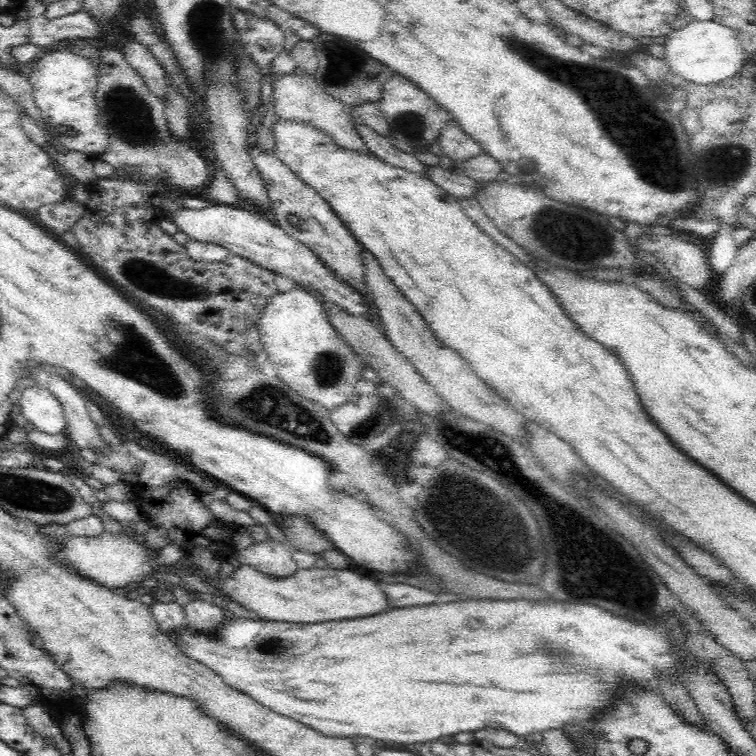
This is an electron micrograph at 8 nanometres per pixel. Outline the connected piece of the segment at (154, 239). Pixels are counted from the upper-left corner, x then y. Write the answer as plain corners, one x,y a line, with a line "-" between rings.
118,176
96,179
88,184
88,201
84,205
84,216
76,222
71,234
63,241
76,240
78,252
82,252
92,264
108,272
108,276
118,282
124,290
132,292
136,298
146,300
156,310
168,314
168,320
179,328
206,338
223,351
234,356
258,355
264,351
258,322
267,308
268,302
278,294
276,273
258,266
250,259
230,255
222,262
196,262
186,252
185,245
178,244
171,235
164,233
164,210
161,208
162,186
156,182
122,178

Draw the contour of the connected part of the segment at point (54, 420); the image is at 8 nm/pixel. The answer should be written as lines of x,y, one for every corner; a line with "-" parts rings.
36,384
22,390
21,413
28,422
46,434
64,433
66,417
62,404
50,390

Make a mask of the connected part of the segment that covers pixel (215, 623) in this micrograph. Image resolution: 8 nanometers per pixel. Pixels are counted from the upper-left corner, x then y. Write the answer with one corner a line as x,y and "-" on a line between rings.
191,599
183,609
186,624
206,636
214,636
229,616
225,609
202,599

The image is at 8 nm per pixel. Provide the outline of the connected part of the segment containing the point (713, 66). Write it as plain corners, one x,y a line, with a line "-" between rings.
688,20
684,28
668,32
664,42
664,60
669,70
698,85
711,85
735,77
743,66
751,62
749,54
744,52
736,31
713,20

